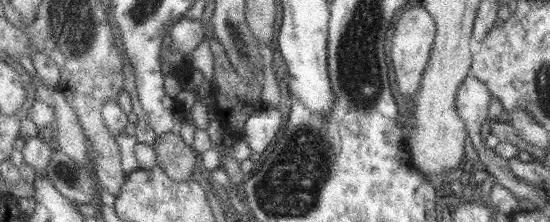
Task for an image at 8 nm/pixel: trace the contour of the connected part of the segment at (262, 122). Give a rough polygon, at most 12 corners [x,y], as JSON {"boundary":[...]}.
{"boundary":[[281,108],[247,117],[242,139],[261,154],[277,139]]}

